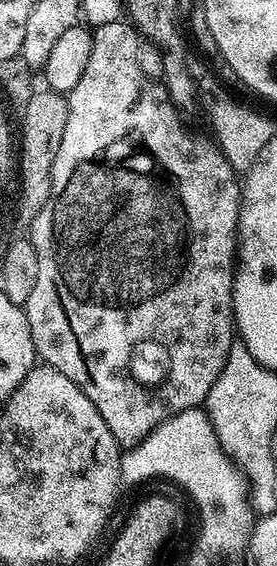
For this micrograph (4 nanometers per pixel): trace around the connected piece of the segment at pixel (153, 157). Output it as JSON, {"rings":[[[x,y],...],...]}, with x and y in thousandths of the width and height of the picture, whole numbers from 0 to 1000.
{"rings":[[[433,35],[372,42],[336,53],[329,99],[314,104],[314,120],[300,120],[300,134],[285,134],[285,148],[253,159],[242,171],[242,226],[227,226],[227,249],[213,253],[213,269],[191,284],[191,316],[177,327],[177,341],[162,359],[119,387],[119,399],[97,408],[97,419],[126,438],[126,452],[141,466],[141,481],[126,495],[126,511],[97,523],[87,551],[97,572],[112,580],[112,601],[130,631],[159,645],[199,650],[242,664],[242,671],[278,670],[278,611],[249,587],[249,576],[213,548],[206,512],[227,541],[249,551],[264,580],[300,604],[300,622],[329,650],[336,693],[307,696],[343,721],[357,721],[357,735],[372,735],[372,749],[401,756],[401,770],[415,770],[422,786],[440,792],[495,788],[574,749],[588,749],[617,735],[664,724],[715,723],[736,712],[762,682],[791,670],[791,661],[819,643],[823,624],[848,606],[848,571],[841,567],[841,488],[848,482],[848,451],[856,445],[856,383],[870,373],[870,332],[859,302],[834,297],[827,284],[805,276],[765,242],[736,244],[726,237],[693,237],[668,224],[653,201],[639,196],[643,182],[628,178],[606,159],[570,140],[534,138],[502,120],[495,76],[502,55],[477,39]]]}

